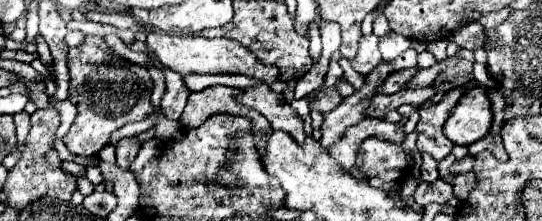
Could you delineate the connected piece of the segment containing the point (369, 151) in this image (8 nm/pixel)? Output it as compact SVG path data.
M366 138L360 146L360 152L364 154L360 170L366 178L382 178L384 182L396 182L408 172L408 158L402 146L394 142Z

